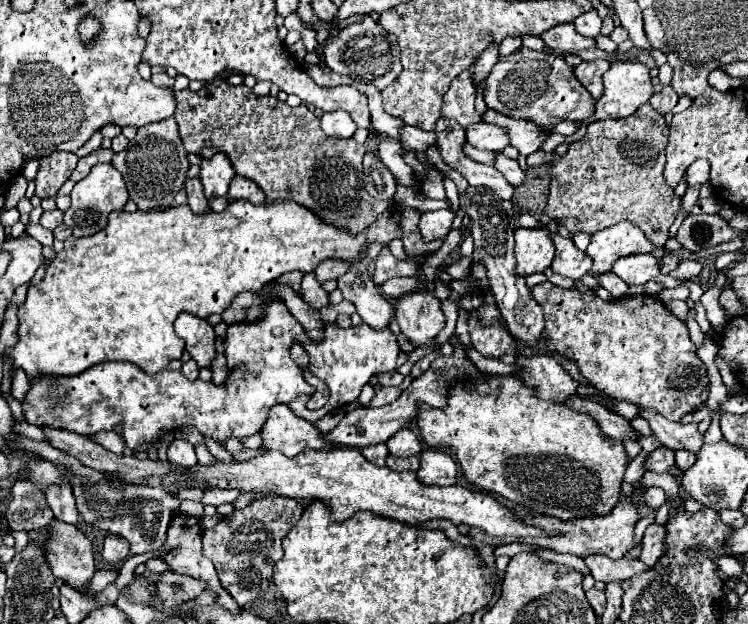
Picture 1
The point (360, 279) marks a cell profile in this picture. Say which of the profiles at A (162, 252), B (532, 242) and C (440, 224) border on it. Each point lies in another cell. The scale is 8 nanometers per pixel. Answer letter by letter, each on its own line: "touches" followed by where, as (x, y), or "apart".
A: touches (375, 241)
B: apart
C: apart

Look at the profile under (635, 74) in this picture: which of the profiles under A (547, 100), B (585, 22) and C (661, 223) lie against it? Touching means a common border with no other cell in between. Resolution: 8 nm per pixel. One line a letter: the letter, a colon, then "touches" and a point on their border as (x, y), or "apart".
A: touches (594, 110)
B: apart
C: touches (621, 117)

